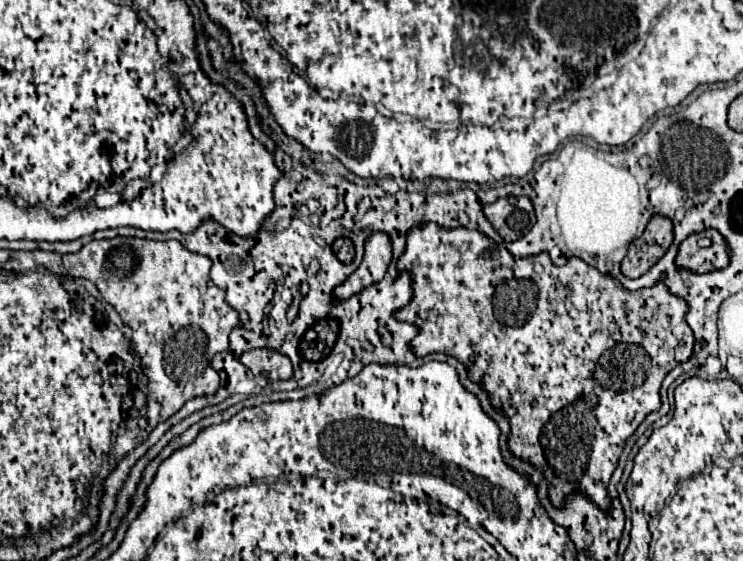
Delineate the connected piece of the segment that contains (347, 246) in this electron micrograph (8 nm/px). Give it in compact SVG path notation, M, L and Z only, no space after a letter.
M337 239L337 241L333 243L333 253L337 255L339 261L351 263L353 257L355 257L355 249L353 249L351 239Z

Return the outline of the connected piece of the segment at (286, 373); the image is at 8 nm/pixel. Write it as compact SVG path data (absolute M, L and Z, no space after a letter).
M251 349L241 355L241 363L253 371L257 377L265 379L289 379L293 375L291 359L275 349Z

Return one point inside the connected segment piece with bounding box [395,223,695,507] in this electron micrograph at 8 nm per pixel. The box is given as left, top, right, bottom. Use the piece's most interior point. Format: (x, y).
(536, 330)

